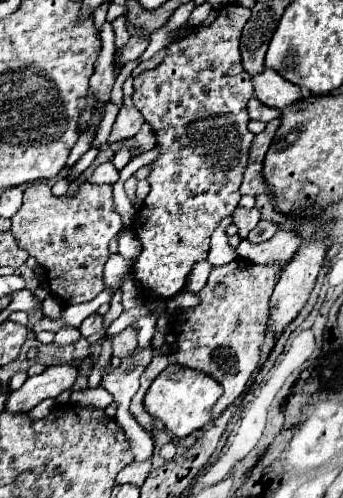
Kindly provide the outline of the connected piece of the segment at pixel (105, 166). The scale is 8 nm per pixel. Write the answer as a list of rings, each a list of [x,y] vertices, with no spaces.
[[[111,161],[97,165],[89,177],[89,181],[93,181],[93,183],[109,183],[109,185],[113,185],[117,179],[119,179],[119,171],[115,169],[115,165]]]

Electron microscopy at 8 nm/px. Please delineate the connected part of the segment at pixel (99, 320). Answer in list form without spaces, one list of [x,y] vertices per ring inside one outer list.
[[[93,313],[86,318],[80,326],[80,333],[82,337],[87,338],[87,335],[93,335],[100,331],[103,326],[103,317]]]

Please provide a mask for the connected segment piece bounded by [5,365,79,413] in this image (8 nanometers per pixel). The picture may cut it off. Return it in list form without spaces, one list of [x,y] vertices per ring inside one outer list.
[[[51,365],[35,377],[27,377],[23,387],[7,397],[5,409],[13,413],[25,413],[39,401],[49,397],[59,397],[63,391],[71,389],[79,379],[79,369],[73,365]]]

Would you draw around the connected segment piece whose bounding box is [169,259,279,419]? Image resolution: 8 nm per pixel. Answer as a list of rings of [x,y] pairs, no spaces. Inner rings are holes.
[[[235,259],[227,265],[211,267],[211,275],[205,289],[197,293],[199,305],[173,315],[173,329],[169,329],[169,333],[173,333],[175,341],[171,345],[169,359],[181,367],[191,367],[211,375],[225,391],[213,405],[213,419],[217,419],[221,411],[243,393],[245,385],[251,379],[251,373],[259,365],[261,345],[271,313],[269,299],[277,283],[277,275],[279,267],[275,263],[255,265],[251,261],[239,263],[239,259]],[[219,281],[227,285],[225,297],[221,299],[215,297],[211,291],[213,285]]]

